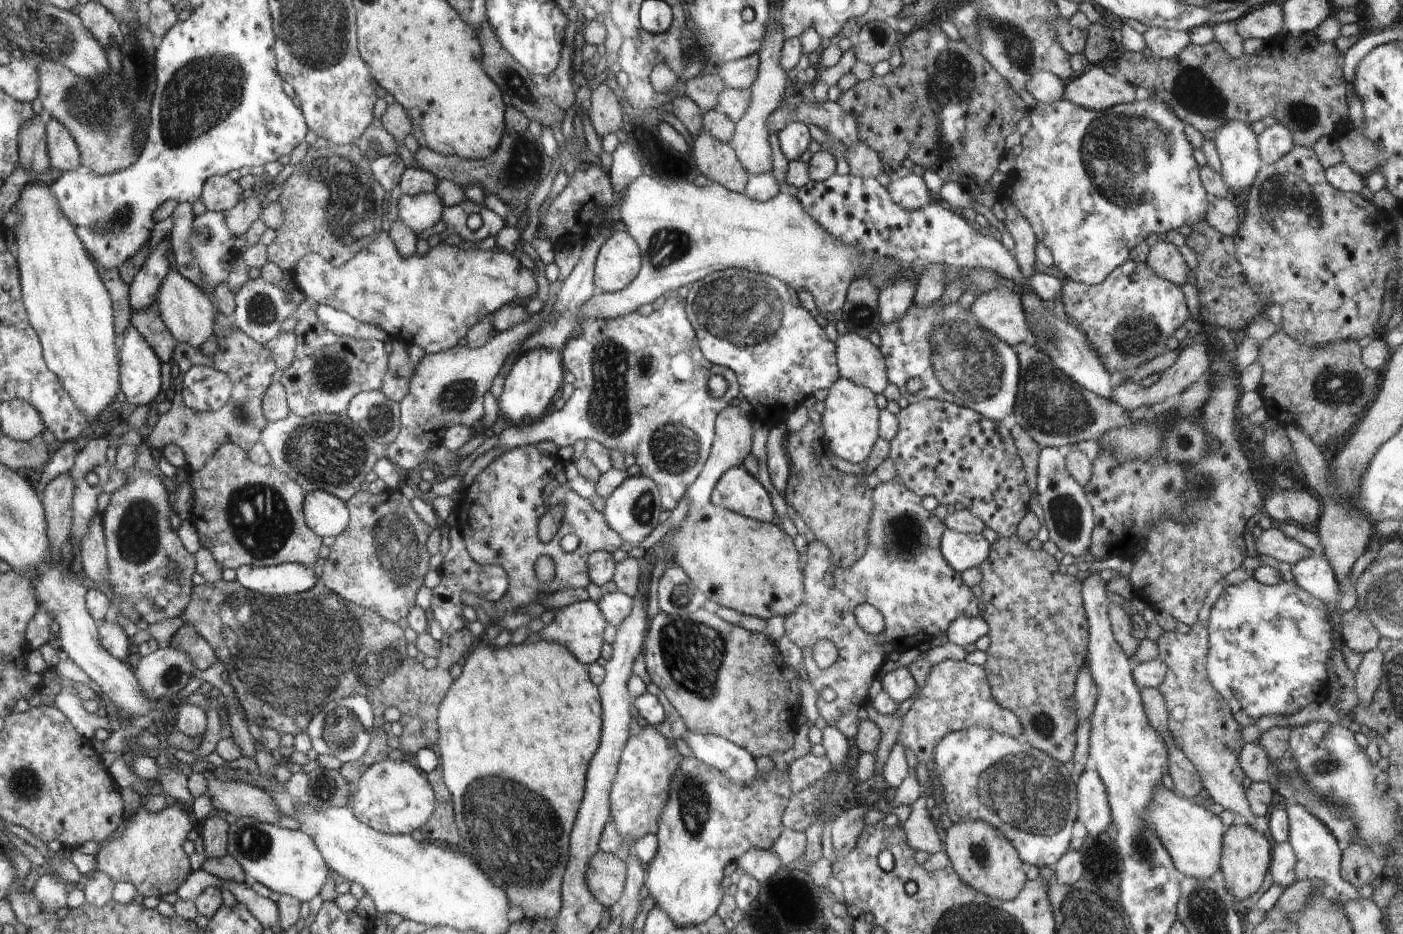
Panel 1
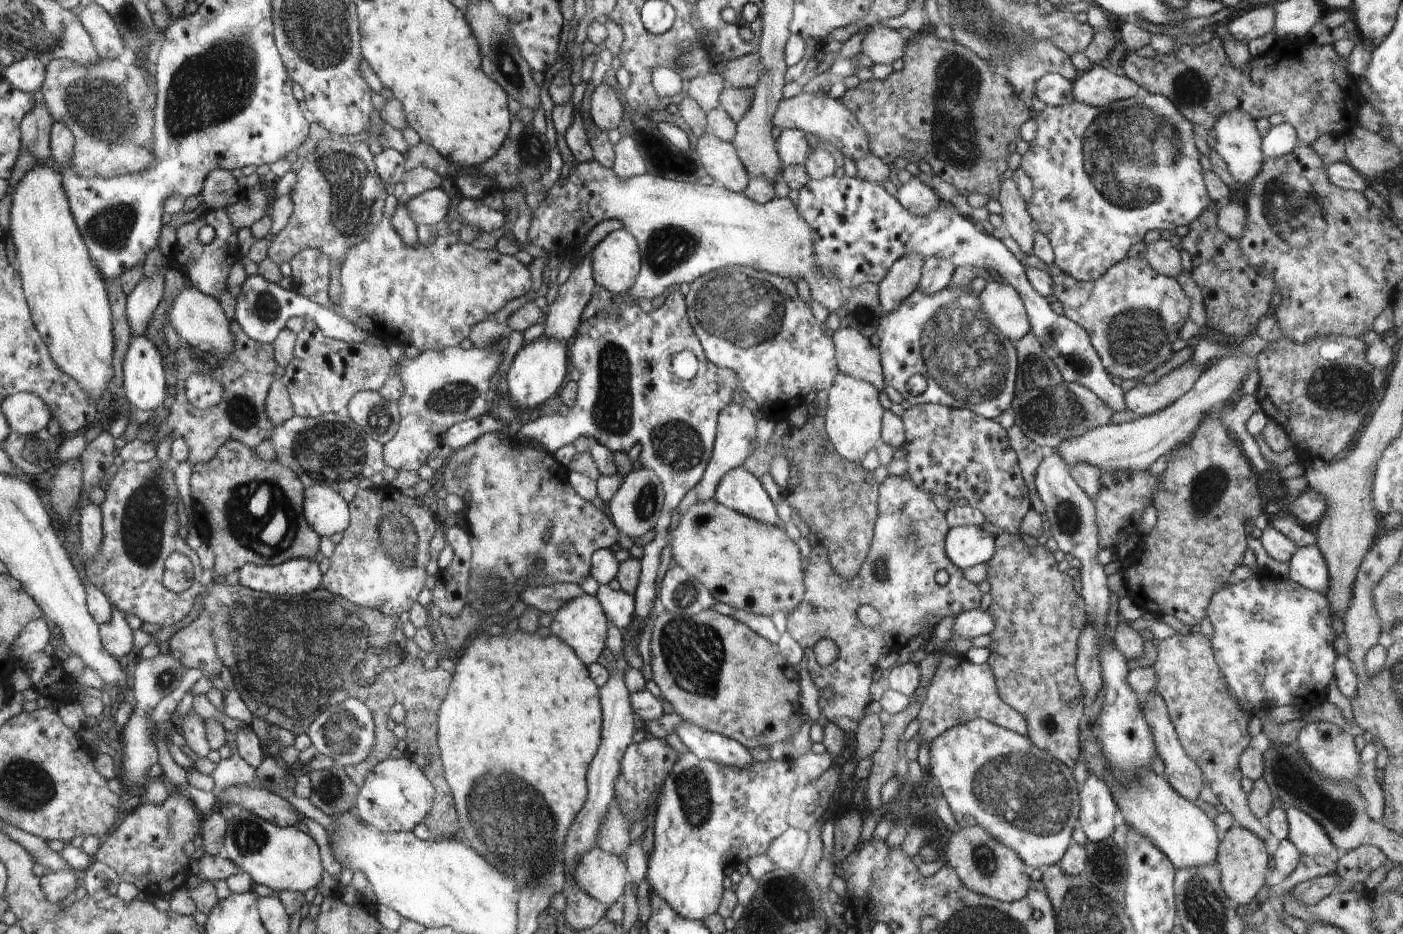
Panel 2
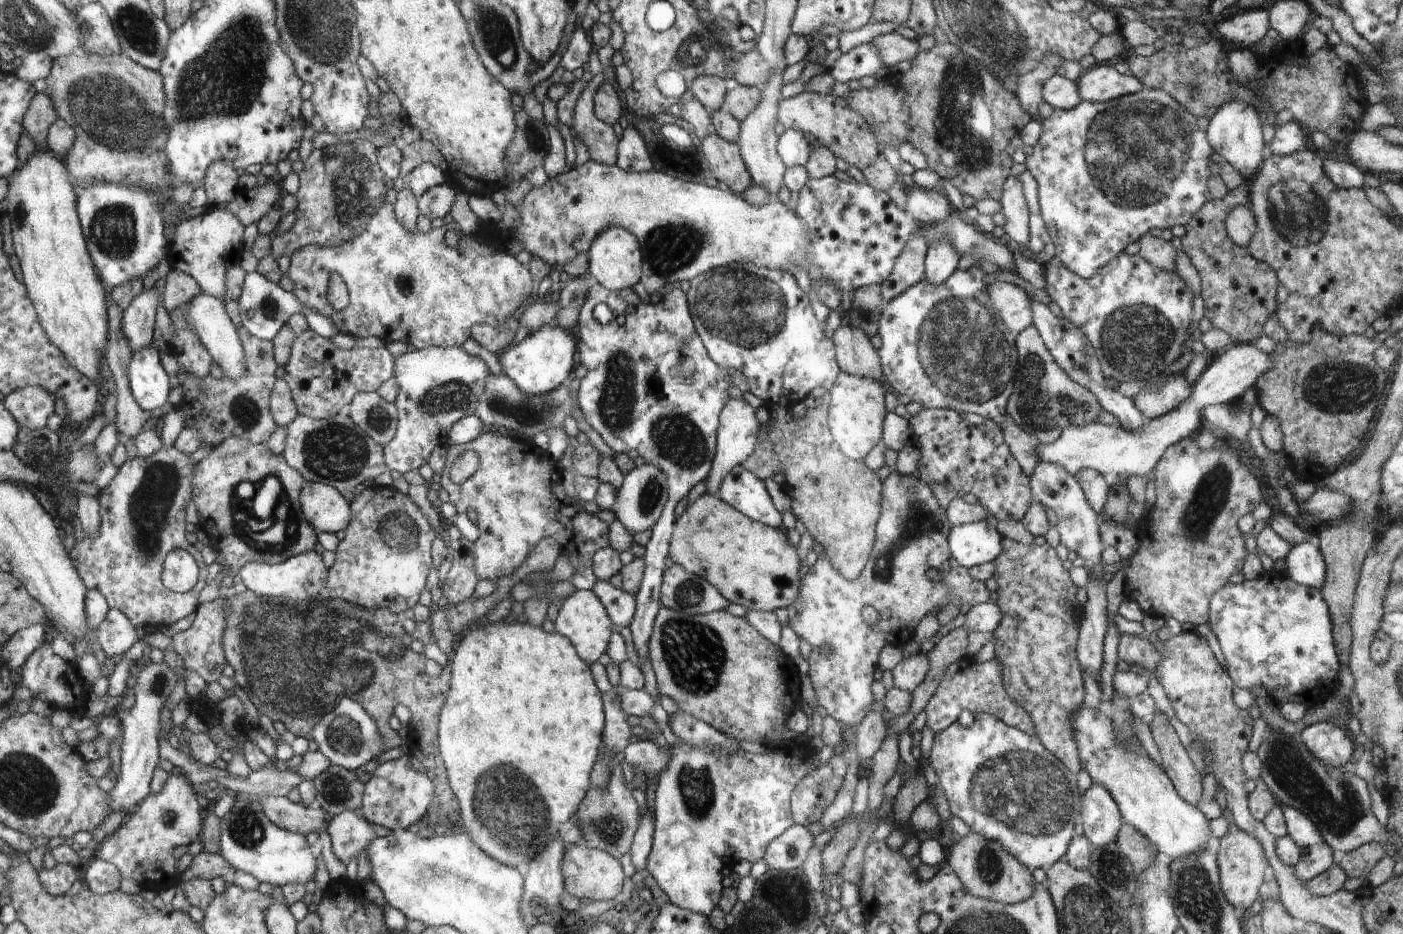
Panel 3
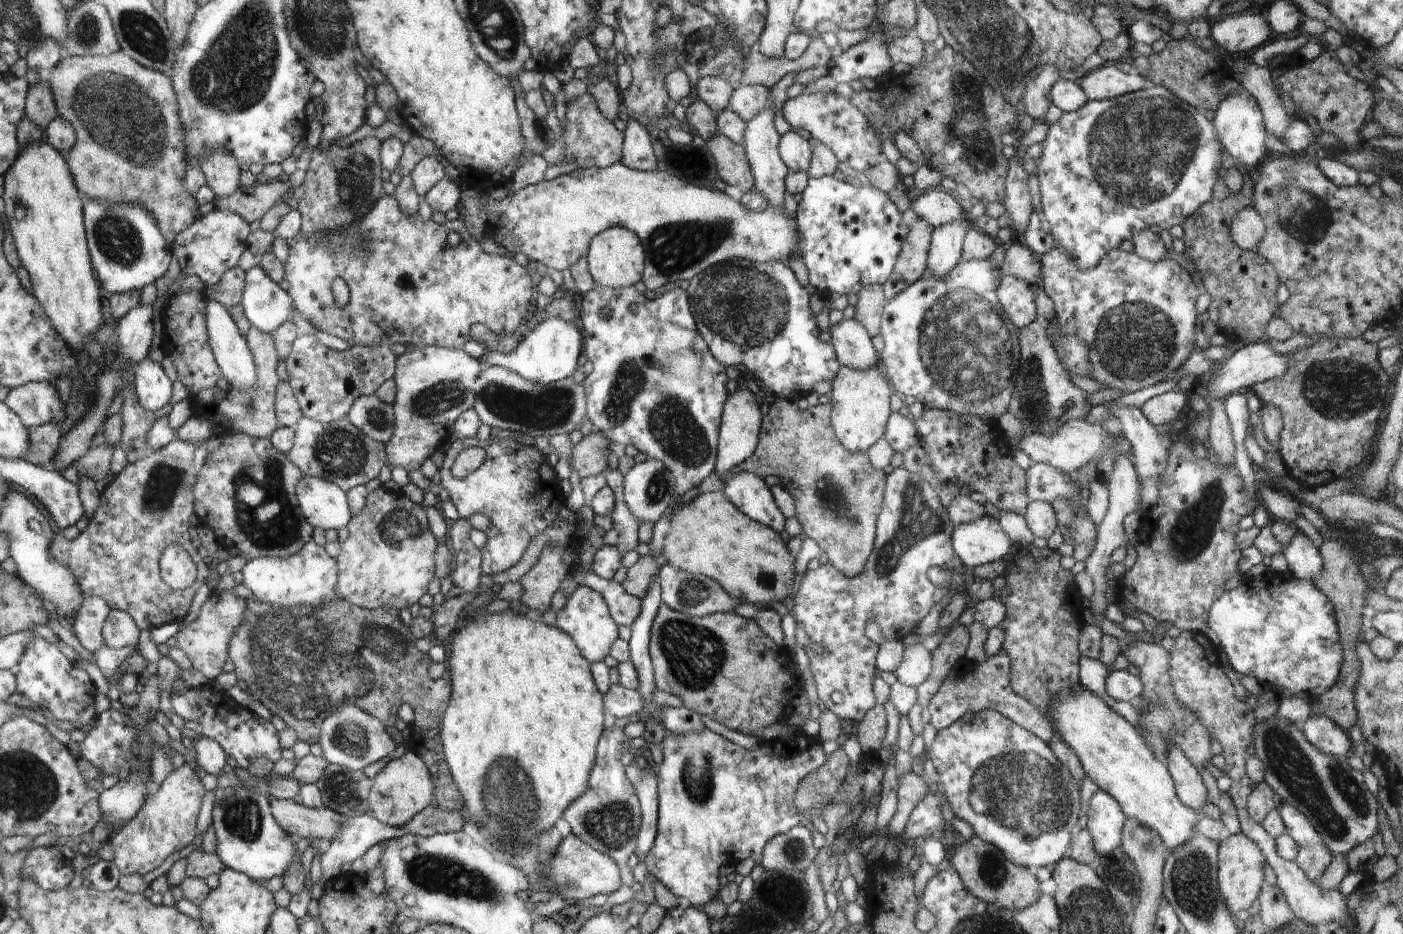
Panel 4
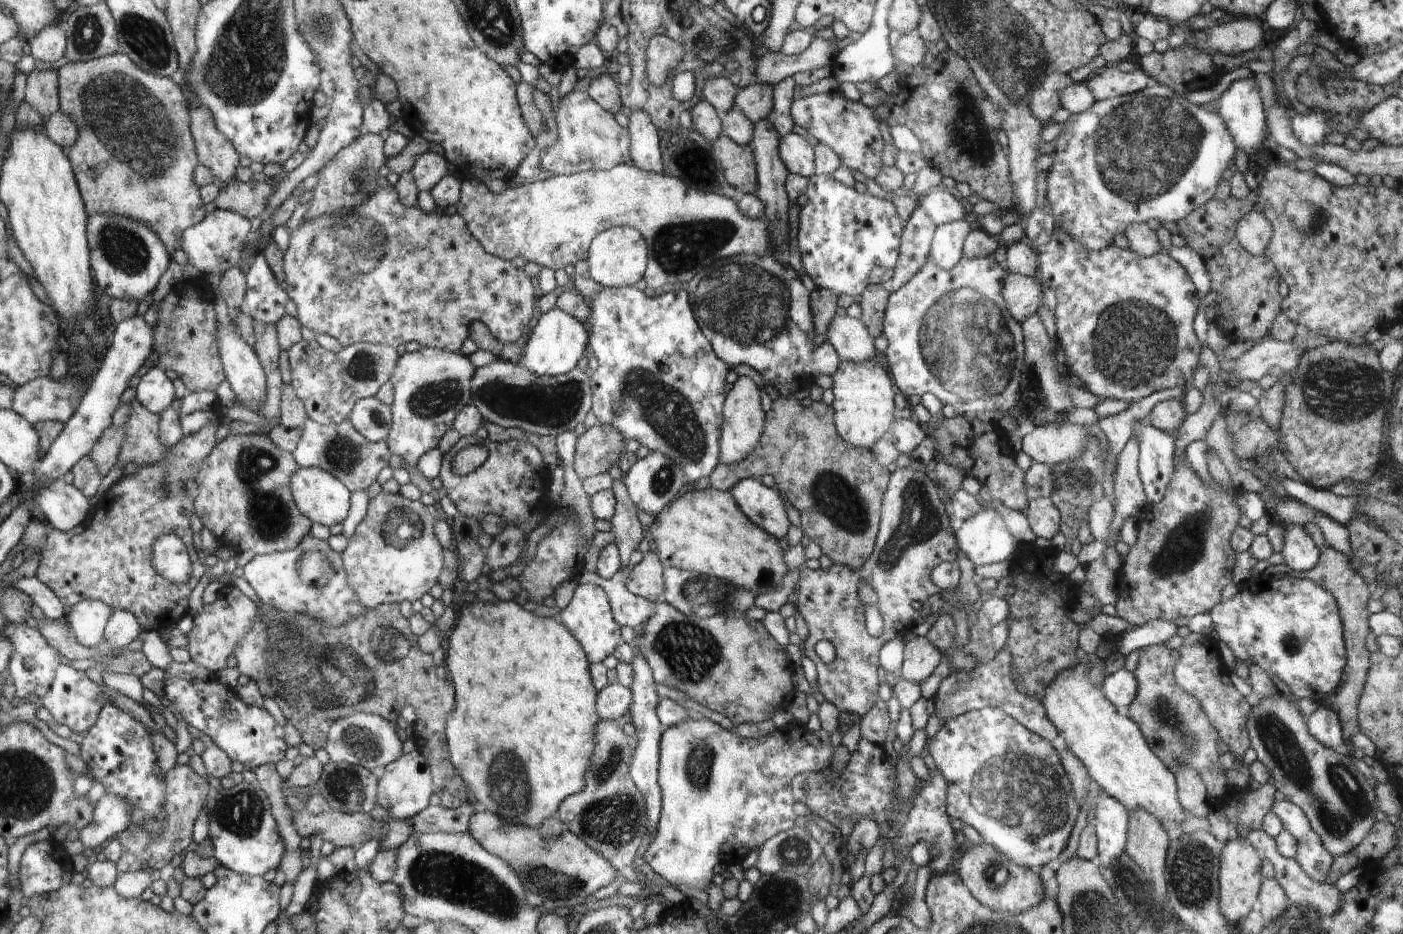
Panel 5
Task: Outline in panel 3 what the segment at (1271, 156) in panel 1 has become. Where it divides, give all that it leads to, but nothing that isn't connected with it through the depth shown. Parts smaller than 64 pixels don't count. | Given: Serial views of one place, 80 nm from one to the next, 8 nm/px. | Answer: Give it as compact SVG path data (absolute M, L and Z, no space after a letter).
M1292 120L1275 128L1274 140L1266 146L1267 154L1291 155L1309 145L1309 139L1298 122Z

